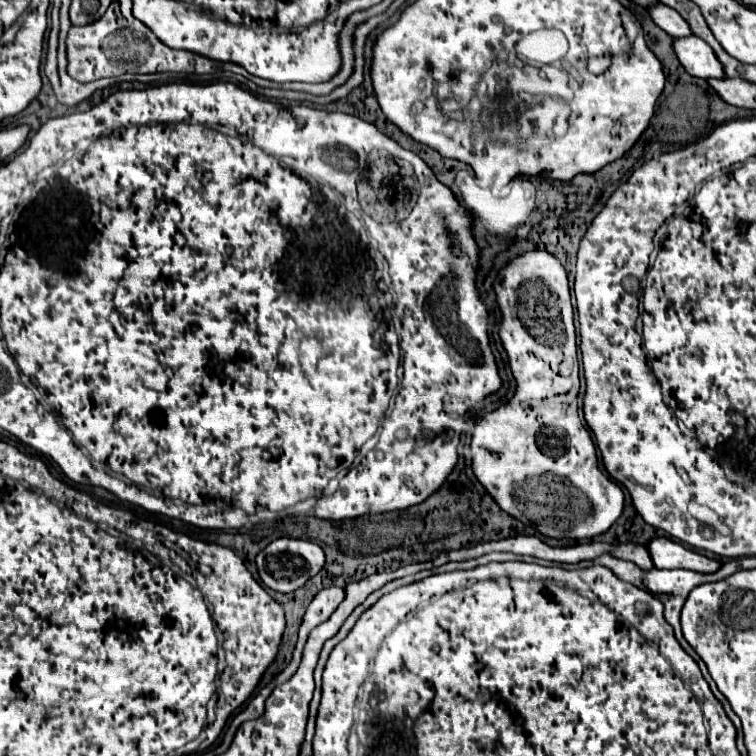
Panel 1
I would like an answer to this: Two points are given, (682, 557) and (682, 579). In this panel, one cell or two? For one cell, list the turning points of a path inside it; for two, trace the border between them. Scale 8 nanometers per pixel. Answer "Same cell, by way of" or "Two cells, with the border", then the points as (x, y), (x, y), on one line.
Two cells, with the border (654, 567), (669, 570), (685, 569), (710, 574), (720, 570), (721, 566), (723, 566), (723, 561)

